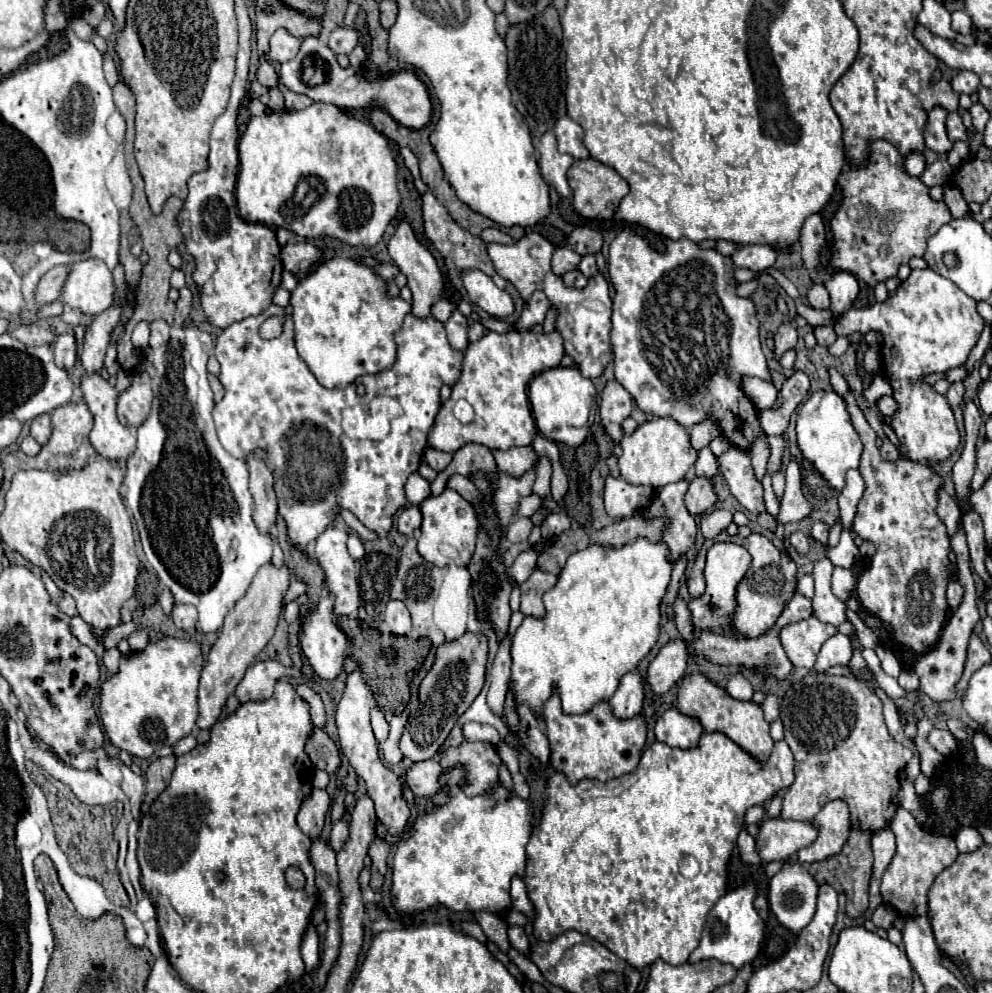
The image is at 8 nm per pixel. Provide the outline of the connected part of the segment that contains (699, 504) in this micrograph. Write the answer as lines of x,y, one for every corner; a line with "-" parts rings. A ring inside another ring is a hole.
694,478
688,486
688,492
684,496
684,504
686,504
686,510
692,514
692,516
698,516
698,514
704,514
708,508
712,508
716,502
716,494
712,490
712,482
708,478

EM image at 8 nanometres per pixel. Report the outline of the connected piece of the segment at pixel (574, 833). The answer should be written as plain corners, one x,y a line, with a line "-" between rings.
720,732
702,734
700,740
698,740
698,744
694,748
686,748
686,750
682,750
682,748
670,748
668,744
654,742
652,746
648,746
642,752
642,758
638,762
638,768
634,772
624,774
620,778
606,780
606,782
588,780
586,778
586,780
580,780
578,784
570,784
564,774
560,774
560,772
554,774
548,780
548,786
546,786
546,796
548,796
546,808
544,808
542,818
540,818
538,826
534,828
534,834
532,834
532,838
530,838
528,846
526,846
528,860
526,860
526,878
524,878
524,882
526,882
528,898
530,898
532,906
534,906
532,926
534,926
536,940
550,942
556,936
564,934
566,930
578,930
582,934
594,936
596,940
604,942
604,946
608,946
614,954
618,954
622,960
626,960
628,964
632,964
638,970
644,968
644,966
650,966
654,960
660,960
660,958
664,962
668,962
668,964
674,964
674,966
684,964
688,960
690,952
700,942
702,928
704,928
704,922
706,922
706,916
708,916
710,908
716,904
716,900
720,896
724,896
727,892
727,866
730,860
730,854
732,854
732,848
736,846
738,830
744,824
746,810
750,806
764,804
778,790
788,788
792,782
794,782
794,758
792,758
792,752
790,752
790,748
788,748
788,744
784,740
782,742
776,742
772,750
772,756
768,758
768,762
766,764
760,764
750,754
746,754
742,748
738,748
728,736
724,736

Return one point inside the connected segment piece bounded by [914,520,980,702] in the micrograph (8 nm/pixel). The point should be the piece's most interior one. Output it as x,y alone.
939,670

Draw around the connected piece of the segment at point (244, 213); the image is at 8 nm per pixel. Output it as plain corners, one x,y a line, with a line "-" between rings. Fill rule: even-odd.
316,102
310,108
298,110
298,112
290,112
290,110
270,110
262,116
252,116
250,122
246,124
246,132
240,136
240,144
238,144
238,156
240,156
240,170
238,170
238,182
236,182
236,202
238,202
238,212
246,222
256,222
256,224
266,224
270,228
286,228
292,234
298,234
302,238
310,238
310,240
318,240
318,238
334,238
346,246
376,246
376,242
384,236
388,224
392,222
392,218
396,218
398,214
398,206
400,206
400,194
398,194
398,166
396,160
388,148
388,140
384,138
384,134
380,134
372,124
360,122
352,116
346,116
340,108
332,106
332,104
324,104
324,102
-
344,194
346,202
348,202
348,224
342,220
340,216
340,196

